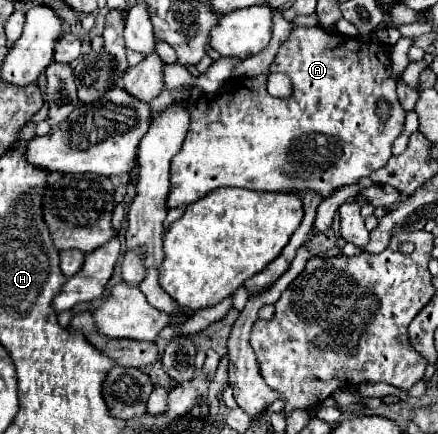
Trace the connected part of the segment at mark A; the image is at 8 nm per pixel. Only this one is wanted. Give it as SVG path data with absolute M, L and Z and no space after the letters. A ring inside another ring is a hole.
M295 27L291 31L289 39L283 41L283 45L279 47L273 63L269 65L269 73L285 73L291 79L291 83L293 83L291 97L277 99L277 97L269 95L267 93L267 75L263 73L263 75L257 75L257 77L229 79L215 93L203 93L197 103L189 103L191 127L189 127L189 133L185 137L185 143L183 143L181 151L171 161L171 195L169 195L167 207L179 207L179 205L195 203L197 199L205 197L209 191L213 191L217 187L245 187L245 189L253 189L253 191L297 191L297 193L305 193L305 191L311 189L311 191L319 193L321 197L329 197L335 189L339 189L343 185L357 183L361 177L369 177L373 171L381 169L391 159L391 155L393 155L391 153L393 141L405 129L405 109L399 105L399 101L395 97L397 79L393 75L393 61L391 61L389 51L385 49L385 45L375 43L375 41L361 41L359 37L347 37L347 35L341 35L337 31L329 33L323 27ZM379 97L387 99L393 105L385 125L379 121L379 117L375 113L375 103L377 103Z

